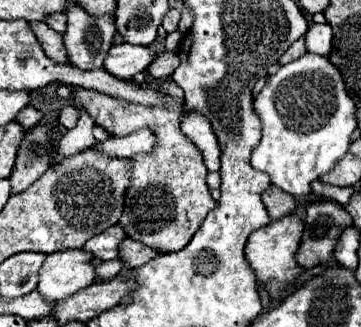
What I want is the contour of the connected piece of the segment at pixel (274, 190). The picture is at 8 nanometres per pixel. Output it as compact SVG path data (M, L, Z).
M270 186L264 194L262 194L262 202L270 214L272 220L278 220L282 216L288 216L294 212L296 202L294 196L288 192L282 192L278 186Z

